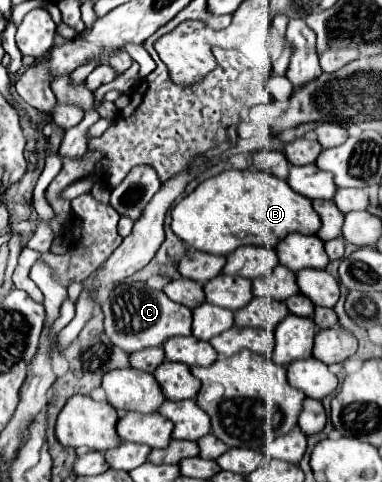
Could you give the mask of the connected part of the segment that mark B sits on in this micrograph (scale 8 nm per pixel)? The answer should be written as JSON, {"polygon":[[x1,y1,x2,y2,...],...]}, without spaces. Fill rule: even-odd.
{"polygon":[[228,169,214,177,202,181,190,195,178,201,172,209,172,231,194,249,214,255,228,255,240,245,266,245,276,247,288,233,304,233,314,235,320,229,320,217,312,209,312,201,292,191,284,179,278,179,270,173,258,169]]}

